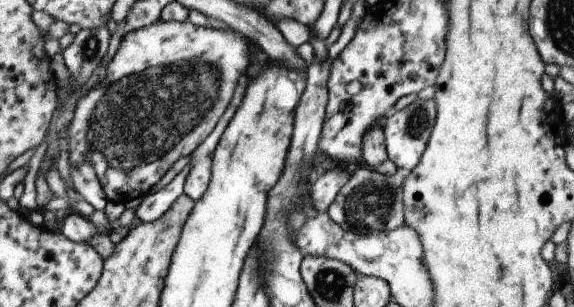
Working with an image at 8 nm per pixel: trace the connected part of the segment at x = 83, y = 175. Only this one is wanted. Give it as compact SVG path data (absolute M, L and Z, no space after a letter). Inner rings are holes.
M78 163L75 165L73 169L70 169L69 179L71 179L74 191L79 193L93 207L95 218L100 216L107 201L104 190L97 183L97 177L93 173L91 163Z

